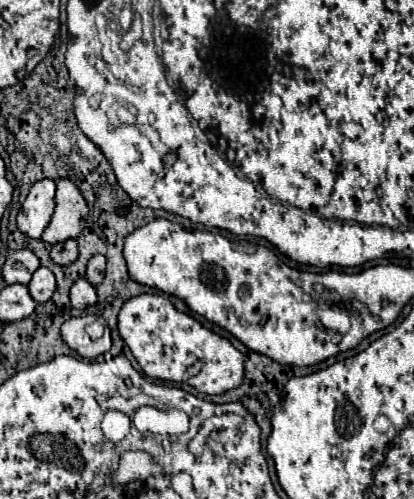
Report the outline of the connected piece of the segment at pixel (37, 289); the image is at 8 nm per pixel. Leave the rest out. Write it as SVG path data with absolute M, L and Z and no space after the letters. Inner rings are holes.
M40 266L34 274L32 274L32 280L28 282L28 292L30 296L34 298L34 302L42 304L46 300L52 298L56 290L56 280L52 278L52 272L46 268L46 266Z

